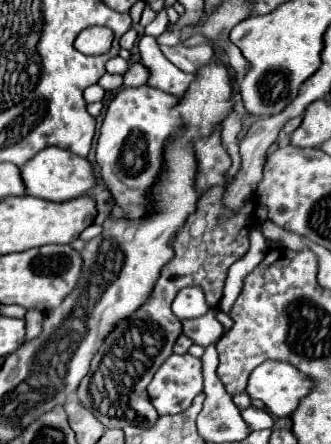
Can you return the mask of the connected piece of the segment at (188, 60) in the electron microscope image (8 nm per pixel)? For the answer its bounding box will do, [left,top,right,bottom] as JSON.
[162,45,212,73]

